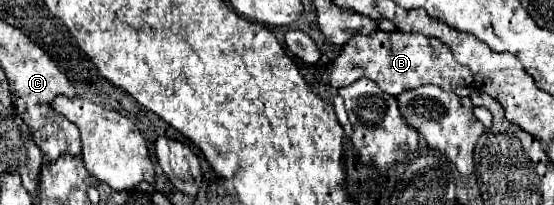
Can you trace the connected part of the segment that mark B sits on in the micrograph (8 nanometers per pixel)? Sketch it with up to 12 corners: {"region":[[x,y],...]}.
{"region":[[423,34],[351,36],[315,70],[343,88],[365,76],[391,96],[423,84],[469,96],[471,70]]}

